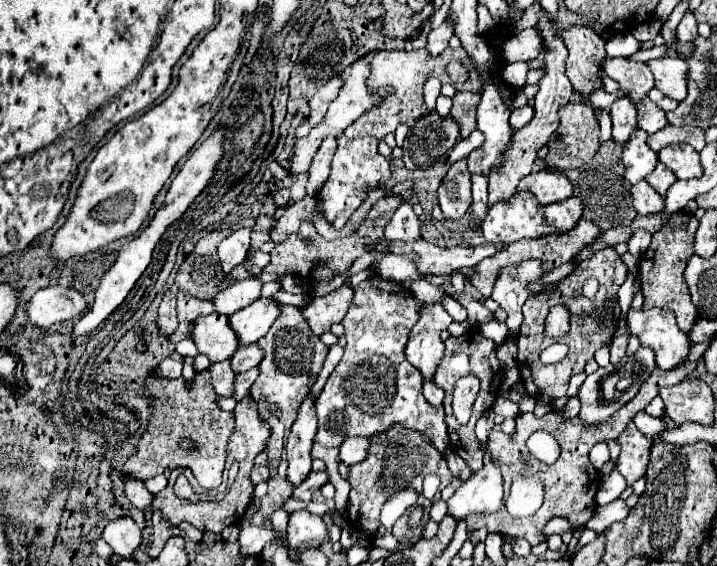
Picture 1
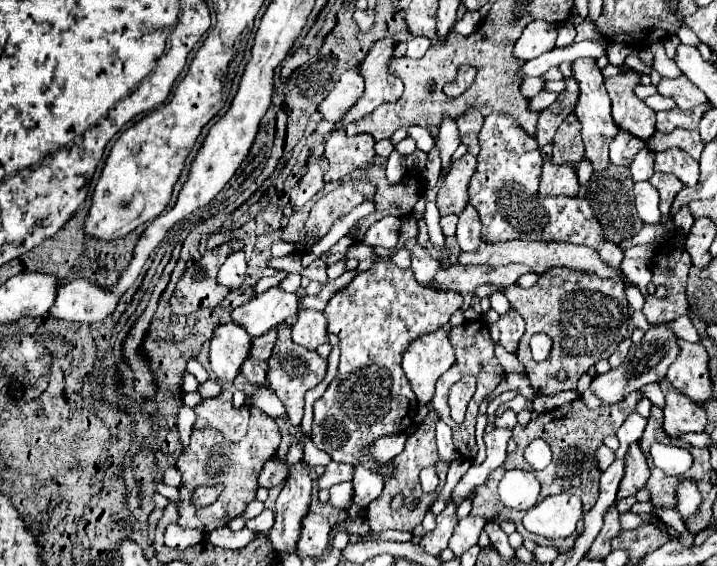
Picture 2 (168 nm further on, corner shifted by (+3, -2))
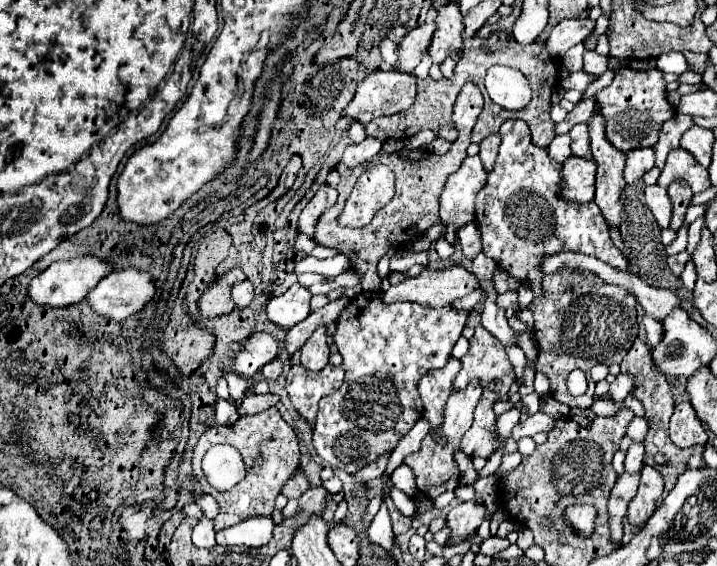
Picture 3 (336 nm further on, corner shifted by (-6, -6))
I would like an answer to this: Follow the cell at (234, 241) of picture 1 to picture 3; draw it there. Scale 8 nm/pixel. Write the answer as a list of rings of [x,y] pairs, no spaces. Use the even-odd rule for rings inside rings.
[[[243,279],[243,281],[231,285],[231,297],[239,307],[247,307],[251,303],[253,295],[255,295],[255,287],[249,279]]]

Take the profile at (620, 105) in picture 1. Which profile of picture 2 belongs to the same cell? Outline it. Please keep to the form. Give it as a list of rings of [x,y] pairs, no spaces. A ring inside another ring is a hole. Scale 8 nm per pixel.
[[[620,131],[616,137],[614,137],[614,143],[610,143],[610,161],[614,165],[622,165],[622,167],[628,167],[636,153],[640,149],[644,149],[646,143],[640,141],[640,139],[634,139],[634,135],[626,135],[626,131]]]

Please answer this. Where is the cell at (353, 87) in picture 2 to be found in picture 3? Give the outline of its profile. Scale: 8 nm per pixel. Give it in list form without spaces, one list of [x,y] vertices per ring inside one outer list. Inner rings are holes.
[[[375,71],[371,75],[367,75],[361,83],[357,83],[357,91],[353,101],[343,109],[345,117],[351,117],[359,123],[369,123],[375,117],[383,117],[383,115],[393,115],[399,111],[405,111],[413,105],[415,101],[415,77],[407,75],[407,73],[397,73],[397,71]]]

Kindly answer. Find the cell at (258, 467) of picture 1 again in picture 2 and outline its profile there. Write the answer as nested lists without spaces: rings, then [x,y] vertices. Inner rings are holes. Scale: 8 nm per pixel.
[[[270,459],[266,463],[266,467],[262,469],[262,475],[258,477],[258,483],[260,487],[276,487],[276,485],[282,485],[286,479],[288,479],[288,473],[290,473],[290,467],[278,459]]]

